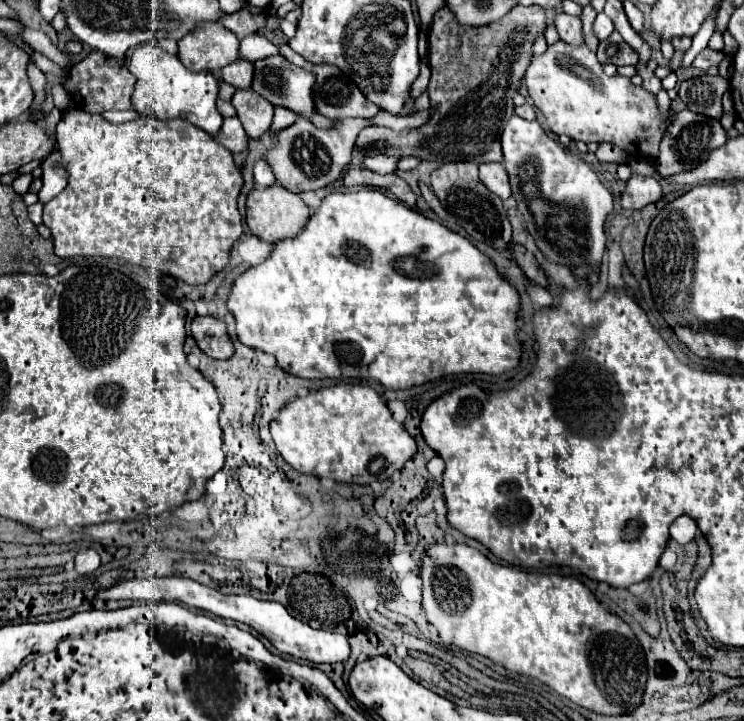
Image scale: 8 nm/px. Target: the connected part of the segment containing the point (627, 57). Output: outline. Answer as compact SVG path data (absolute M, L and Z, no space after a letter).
M614 31L608 39L600 41L598 45L598 59L600 63L608 65L632 65L632 55L630 55L630 47L618 47L618 33Z

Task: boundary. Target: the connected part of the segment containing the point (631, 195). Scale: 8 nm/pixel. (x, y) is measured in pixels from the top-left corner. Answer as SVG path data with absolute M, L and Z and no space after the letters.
M632 175L626 181L626 189L622 193L622 207L624 209L642 209L662 197L662 187L654 177L646 175Z

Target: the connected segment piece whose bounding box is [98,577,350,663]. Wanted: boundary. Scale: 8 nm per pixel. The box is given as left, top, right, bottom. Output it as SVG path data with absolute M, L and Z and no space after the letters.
M148 577L148 579L132 579L132 581L122 581L106 591L98 593L98 599L130 599L130 601L144 601L144 603L186 603L190 607L208 611L216 617L222 619L232 619L244 625L250 625L256 629L260 635L264 635L280 653L286 653L294 659L306 659L312 663L344 663L350 657L350 645L348 639L340 633L330 633L322 629L312 629L310 625L294 619L284 605L276 601L262 601L256 597L248 595L224 595L216 589L210 589L206 585L200 585L192 579L184 577Z

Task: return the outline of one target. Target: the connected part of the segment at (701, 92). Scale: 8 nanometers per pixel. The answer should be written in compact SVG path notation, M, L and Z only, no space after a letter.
M702 75L696 79L682 81L678 87L678 97L686 103L686 107L694 113L720 119L722 117L722 95L728 91L728 79Z

